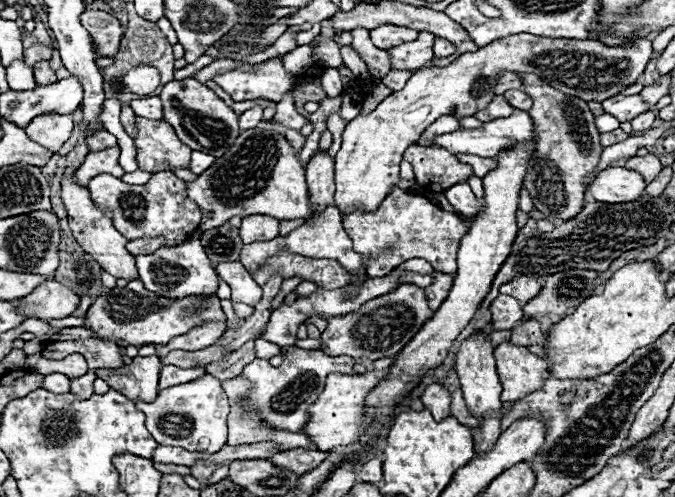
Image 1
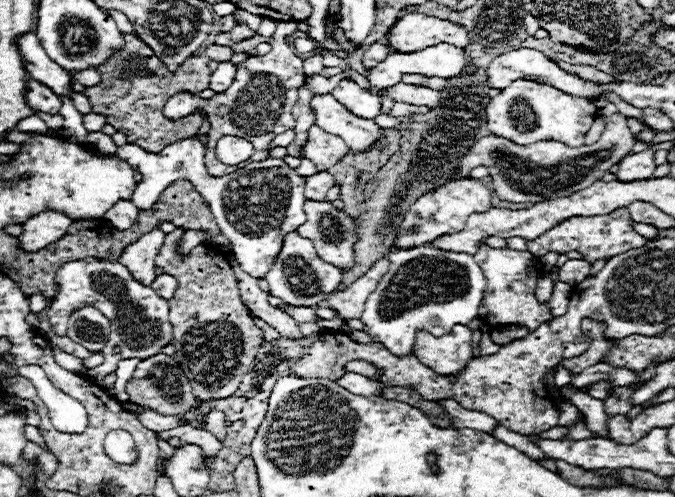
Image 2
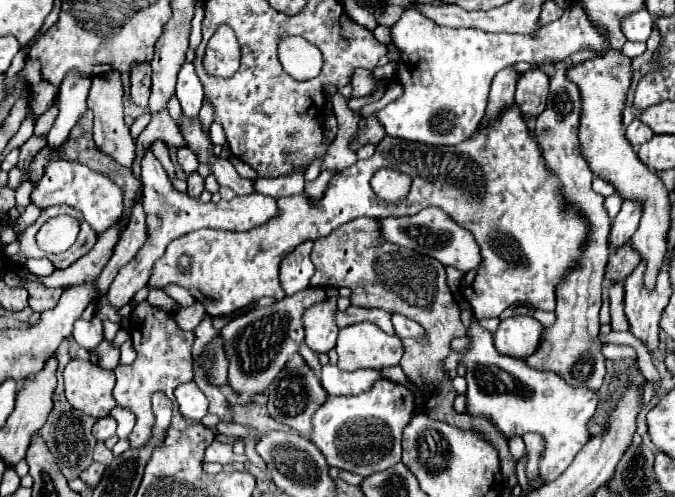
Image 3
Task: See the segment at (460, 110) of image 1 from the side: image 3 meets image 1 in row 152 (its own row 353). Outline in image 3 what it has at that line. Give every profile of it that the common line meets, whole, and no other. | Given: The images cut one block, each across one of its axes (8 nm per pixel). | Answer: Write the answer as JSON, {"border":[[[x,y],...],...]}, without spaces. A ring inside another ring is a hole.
{"border":[[[362,322],[340,330],[336,352],[338,368],[350,372],[360,368],[396,366],[404,350],[398,336],[388,336],[372,322]]]}

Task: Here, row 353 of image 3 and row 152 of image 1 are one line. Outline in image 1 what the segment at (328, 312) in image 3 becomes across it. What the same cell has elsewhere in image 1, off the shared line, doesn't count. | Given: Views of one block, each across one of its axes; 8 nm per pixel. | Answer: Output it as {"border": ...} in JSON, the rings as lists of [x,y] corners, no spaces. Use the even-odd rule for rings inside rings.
{"border":[[[316,152],[306,164],[306,180],[310,188],[310,202],[314,202],[314,216],[334,202],[334,160],[328,152]]]}

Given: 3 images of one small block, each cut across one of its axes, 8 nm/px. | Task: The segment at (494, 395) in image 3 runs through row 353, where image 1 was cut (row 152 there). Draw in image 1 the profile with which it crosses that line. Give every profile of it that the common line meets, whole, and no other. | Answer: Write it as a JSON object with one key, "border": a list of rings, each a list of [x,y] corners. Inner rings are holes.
{"border":[[[514,110],[512,116],[498,118],[498,120],[492,120],[492,122],[484,122],[484,126],[476,128],[476,130],[462,128],[462,130],[456,130],[456,132],[450,132],[450,134],[442,134],[434,140],[434,144],[450,150],[452,154],[474,154],[474,156],[482,156],[482,158],[496,158],[500,150],[510,148],[516,142],[530,140],[532,130],[534,130],[534,124],[532,124],[532,118],[528,116],[528,112]]]}

